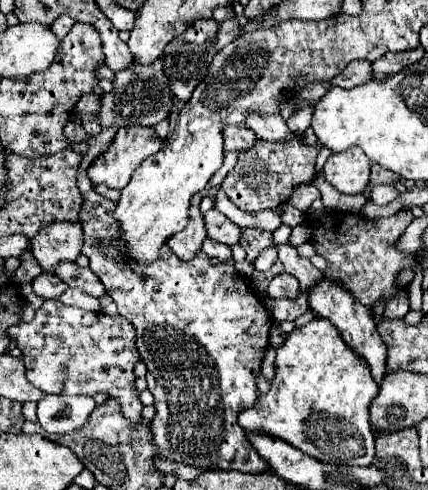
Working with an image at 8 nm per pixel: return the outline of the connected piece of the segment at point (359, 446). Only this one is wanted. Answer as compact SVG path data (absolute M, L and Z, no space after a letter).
M314 319L300 329L294 329L286 341L276 349L274 379L270 391L258 397L254 407L246 407L238 413L238 425L244 431L262 431L278 437L302 453L332 465L372 465L374 461L374 433L368 419L368 407L378 397L380 385L370 375L366 361L346 347L342 335L326 319Z

